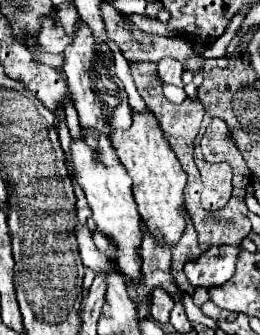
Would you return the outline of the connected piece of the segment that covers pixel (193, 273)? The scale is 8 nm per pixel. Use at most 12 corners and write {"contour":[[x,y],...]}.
{"contour":[[221,246],[187,262],[195,288],[217,288],[235,274],[237,246]]}

